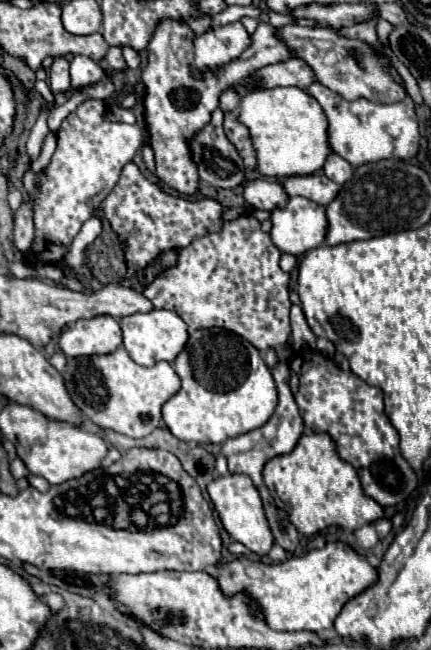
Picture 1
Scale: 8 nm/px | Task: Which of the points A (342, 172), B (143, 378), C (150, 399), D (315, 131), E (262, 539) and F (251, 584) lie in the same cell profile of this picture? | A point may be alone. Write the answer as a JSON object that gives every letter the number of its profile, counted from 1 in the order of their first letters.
{"A":1,"B":2,"C":2,"D":3,"E":4,"F":5}

